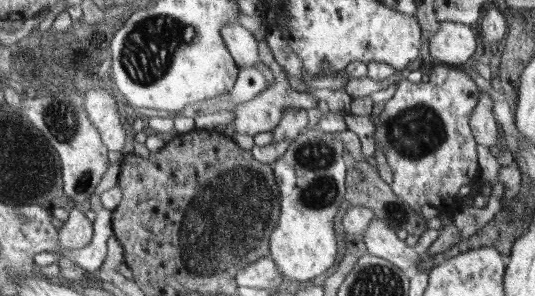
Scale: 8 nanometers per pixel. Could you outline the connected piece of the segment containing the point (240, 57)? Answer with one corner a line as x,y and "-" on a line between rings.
227,23
221,27
221,38
233,56
234,62
239,68
252,66
261,62
258,52
258,41
249,30
239,23

